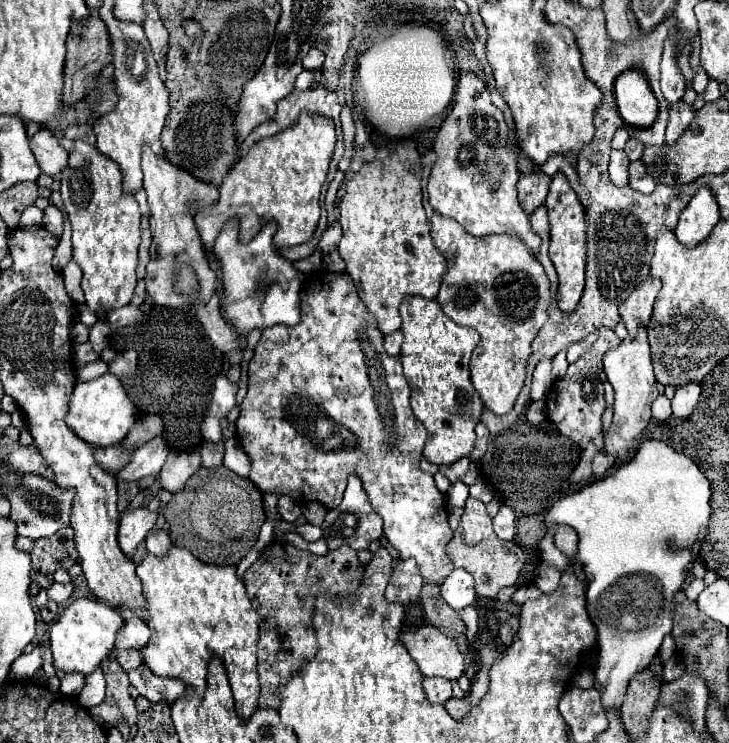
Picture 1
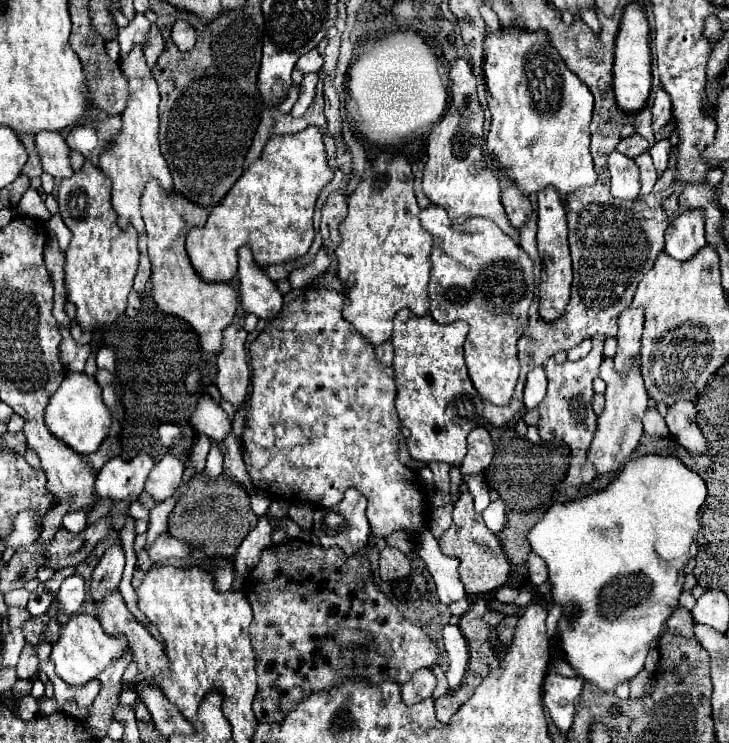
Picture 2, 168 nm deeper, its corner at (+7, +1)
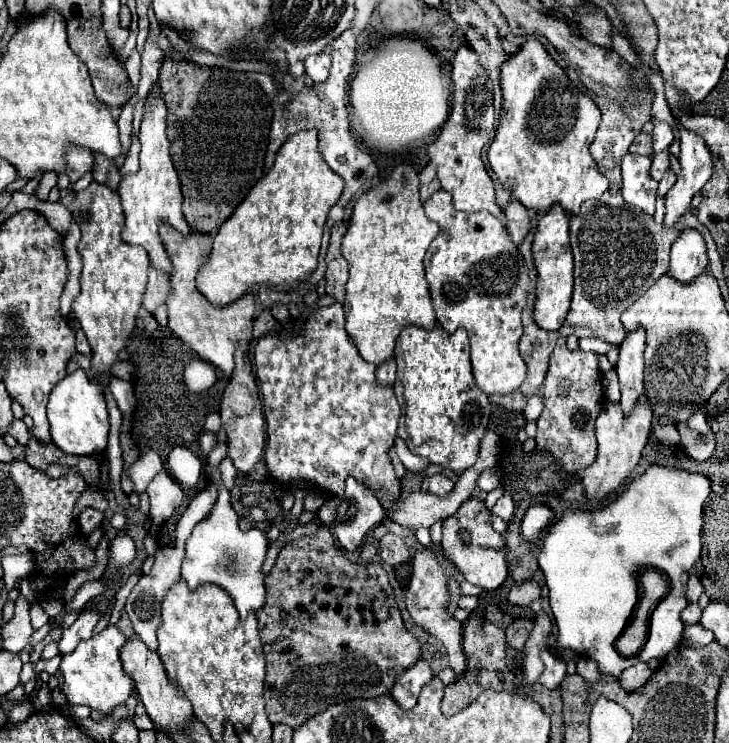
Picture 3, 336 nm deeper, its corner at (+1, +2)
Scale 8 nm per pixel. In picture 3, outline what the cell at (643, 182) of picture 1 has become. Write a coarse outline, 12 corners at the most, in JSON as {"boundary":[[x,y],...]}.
{"boundary":[[668,151],[652,155],[652,177],[662,179],[670,167]]}

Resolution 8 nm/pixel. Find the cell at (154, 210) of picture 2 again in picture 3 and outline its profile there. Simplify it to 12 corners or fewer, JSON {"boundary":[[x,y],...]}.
{"boundary":[[160,225],[168,327],[226,375],[252,339],[254,299],[214,307],[194,279],[210,233]]}

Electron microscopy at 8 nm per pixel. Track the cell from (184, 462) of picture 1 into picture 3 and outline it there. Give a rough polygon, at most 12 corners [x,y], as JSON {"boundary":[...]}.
{"boundary":[[166,469],[150,481],[150,517],[168,521],[184,497]]}

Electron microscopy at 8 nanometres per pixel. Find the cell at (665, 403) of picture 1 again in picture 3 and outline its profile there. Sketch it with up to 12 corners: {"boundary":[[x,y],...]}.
{"boundary":[[676,425],[652,427],[654,437],[664,445],[678,445]]}

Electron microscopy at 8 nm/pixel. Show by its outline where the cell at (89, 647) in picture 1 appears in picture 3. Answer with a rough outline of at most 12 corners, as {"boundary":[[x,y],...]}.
{"boundary":[[108,625],[62,655],[70,703],[110,713],[134,681]]}

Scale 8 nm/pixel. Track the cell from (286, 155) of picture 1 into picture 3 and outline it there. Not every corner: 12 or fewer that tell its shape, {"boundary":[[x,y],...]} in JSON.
{"boundary":[[318,131],[280,147],[196,275],[212,305],[316,269],[344,179]]}

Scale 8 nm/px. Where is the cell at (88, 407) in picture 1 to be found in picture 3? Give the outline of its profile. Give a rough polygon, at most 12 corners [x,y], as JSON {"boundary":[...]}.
{"boundary":[[78,369],[50,393],[52,441],[70,455],[106,449],[98,381]]}

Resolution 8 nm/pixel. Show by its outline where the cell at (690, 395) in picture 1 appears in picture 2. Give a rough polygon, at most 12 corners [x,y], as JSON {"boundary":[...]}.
{"boundary":[[694,402],[668,408],[666,424],[692,456],[708,446],[696,424]]}

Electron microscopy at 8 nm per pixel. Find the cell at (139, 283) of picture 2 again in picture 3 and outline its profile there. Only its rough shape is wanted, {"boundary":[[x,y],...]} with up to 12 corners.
{"boundary":[[154,265],[148,271],[144,307],[154,313],[164,303],[168,275]]}

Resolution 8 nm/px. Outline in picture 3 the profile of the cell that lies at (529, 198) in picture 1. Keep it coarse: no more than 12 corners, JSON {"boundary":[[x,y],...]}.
{"boundary":[[510,199],[506,231],[520,245],[530,231],[530,213]]}

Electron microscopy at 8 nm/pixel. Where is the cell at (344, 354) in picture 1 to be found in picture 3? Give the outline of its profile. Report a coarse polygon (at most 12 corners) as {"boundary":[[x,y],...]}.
{"boundary":[[340,303],[254,347],[270,477],[400,493]]}

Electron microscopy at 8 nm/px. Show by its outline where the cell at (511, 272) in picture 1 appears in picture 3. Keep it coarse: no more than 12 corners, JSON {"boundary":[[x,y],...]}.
{"boundary":[[424,203],[436,319],[468,331],[478,387],[508,395],[530,283],[500,219]]}

